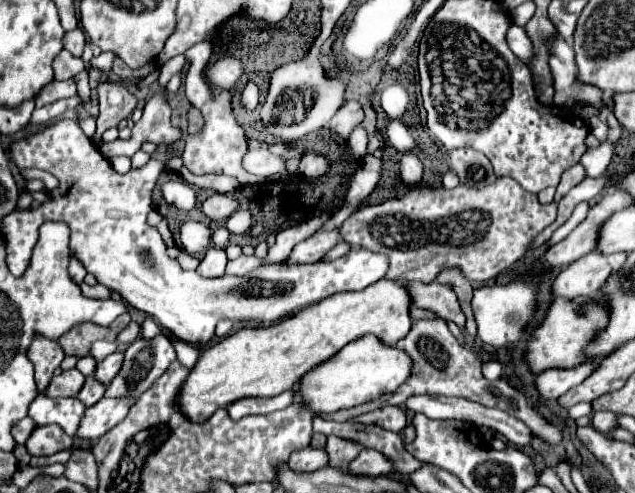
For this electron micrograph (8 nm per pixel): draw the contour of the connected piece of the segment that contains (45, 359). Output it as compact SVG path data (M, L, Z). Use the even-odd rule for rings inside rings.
M34 338L34 342L28 348L28 358L34 362L38 392L44 392L48 382L52 380L54 370L64 360L64 352L58 342L52 342L46 338Z

